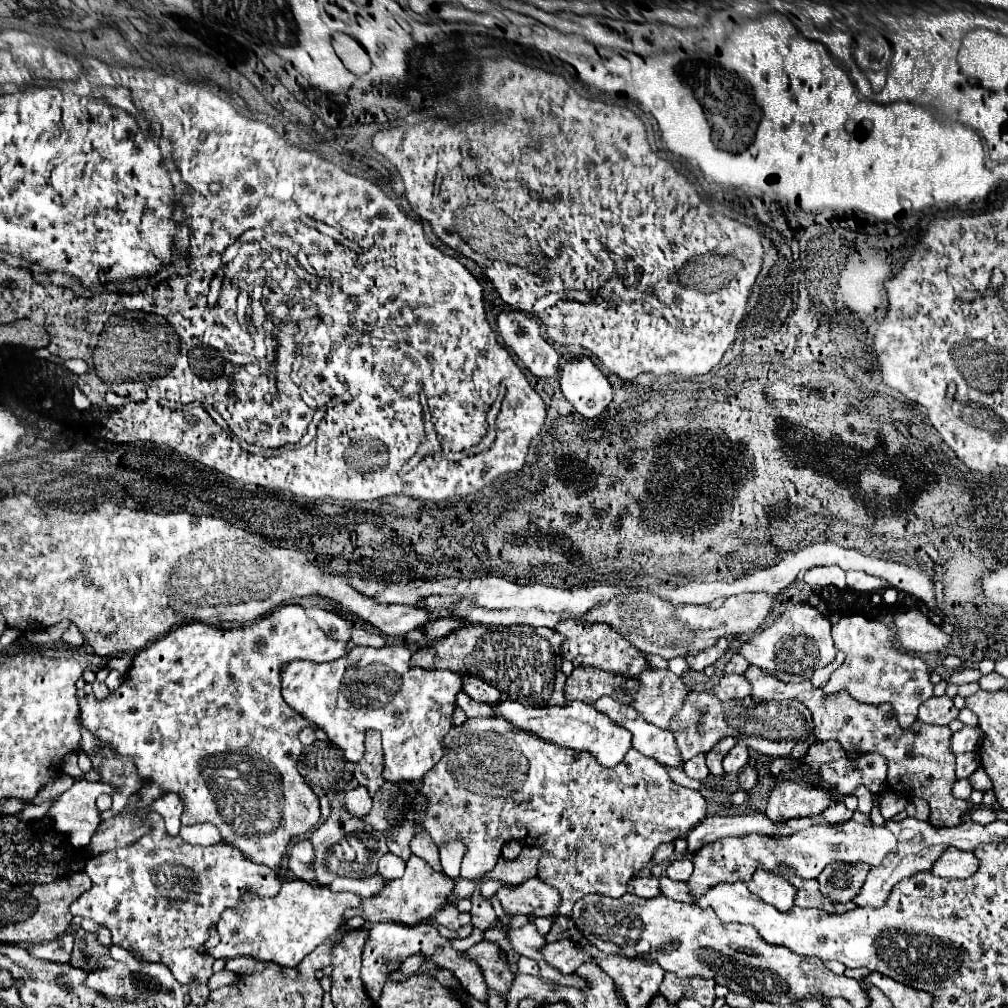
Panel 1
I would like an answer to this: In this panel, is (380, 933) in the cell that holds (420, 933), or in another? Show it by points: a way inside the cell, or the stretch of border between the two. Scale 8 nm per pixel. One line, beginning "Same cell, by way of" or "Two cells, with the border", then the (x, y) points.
Same cell, by way of (400, 935)

